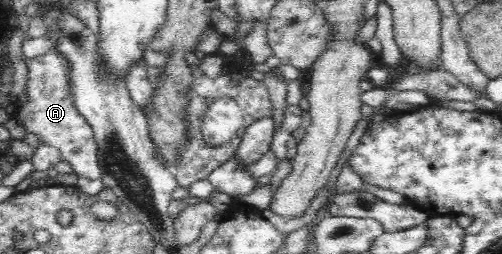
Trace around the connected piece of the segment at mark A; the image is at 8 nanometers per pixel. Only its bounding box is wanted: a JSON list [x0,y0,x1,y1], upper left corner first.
[17,49,101,179]

